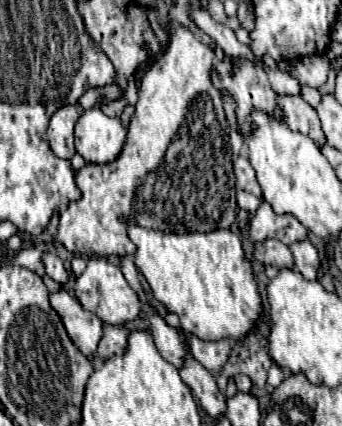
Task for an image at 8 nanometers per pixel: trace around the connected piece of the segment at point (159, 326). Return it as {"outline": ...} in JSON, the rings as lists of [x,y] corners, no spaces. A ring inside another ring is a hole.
{"outline":[[[151,316],[147,330],[151,332],[151,336],[155,340],[155,348],[159,350],[159,354],[167,362],[171,362],[173,366],[181,368],[183,356],[187,354],[187,348],[181,344],[181,338],[179,338],[177,330],[167,326],[161,316]]]}

